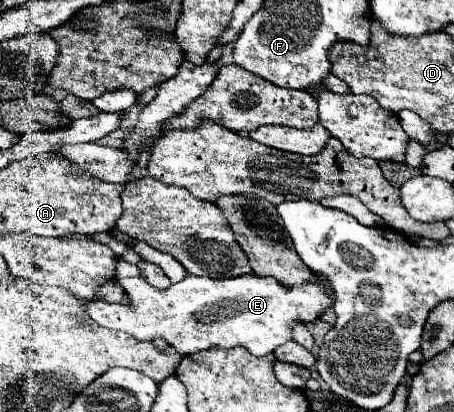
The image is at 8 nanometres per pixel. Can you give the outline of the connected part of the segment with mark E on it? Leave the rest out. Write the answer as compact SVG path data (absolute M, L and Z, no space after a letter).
M188 274L182 282L172 284L168 290L156 290L142 278L126 278L118 280L124 292L130 296L132 306L122 306L122 304L110 304L102 300L94 300L86 304L86 314L100 326L104 328L114 328L114 330L124 330L138 340L152 340L156 336L162 336L170 346L174 346L178 352L186 354L196 354L202 350L210 348L236 348L242 346L246 348L252 356L266 356L274 352L278 346L286 344L292 340L292 326L296 322L308 324L316 322L322 314L326 314L332 304L334 304L334 294L330 288L330 280L326 276L316 274L316 280L296 284L296 286L286 286L272 276L256 276L256 274L246 274L246 276L236 276L236 278L206 278L206 276L192 276Z

